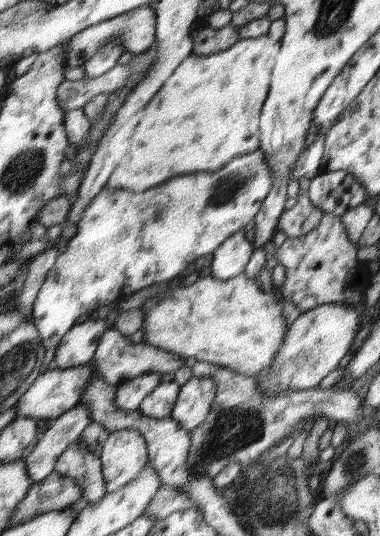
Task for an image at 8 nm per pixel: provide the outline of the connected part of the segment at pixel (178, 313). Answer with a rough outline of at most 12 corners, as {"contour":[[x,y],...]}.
{"contour":[[192,276],[145,312],[143,342],[247,377],[289,330],[276,290]]}

